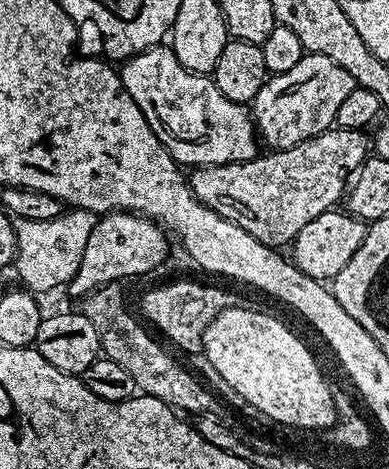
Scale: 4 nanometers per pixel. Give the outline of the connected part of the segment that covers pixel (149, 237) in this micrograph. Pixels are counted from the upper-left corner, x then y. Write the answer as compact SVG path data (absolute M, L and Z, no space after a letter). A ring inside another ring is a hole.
M114 212L98 217L87 248L83 248L83 260L76 276L67 284L67 290L81 300L100 286L120 283L120 278L137 278L140 274L151 273L165 262L165 238L167 234L162 227L140 214Z

